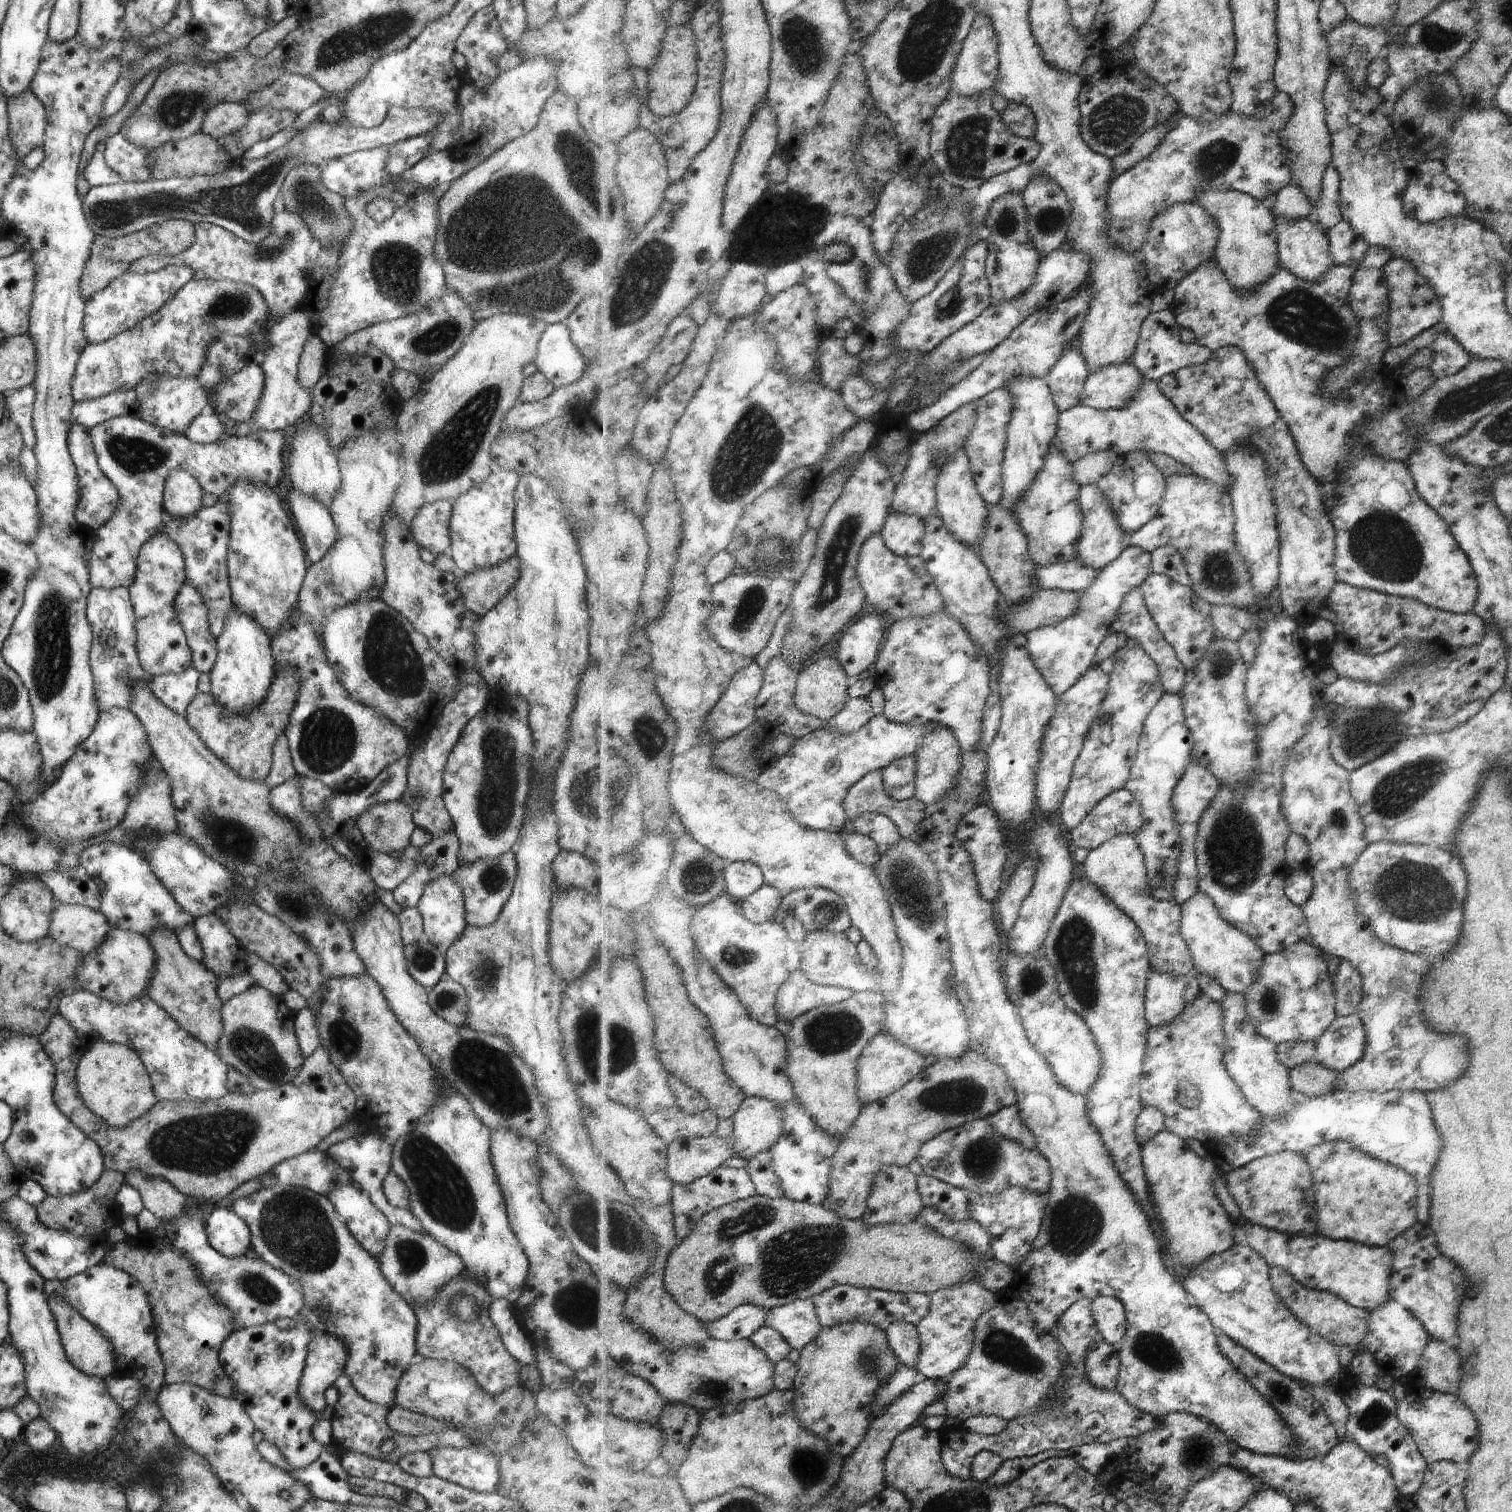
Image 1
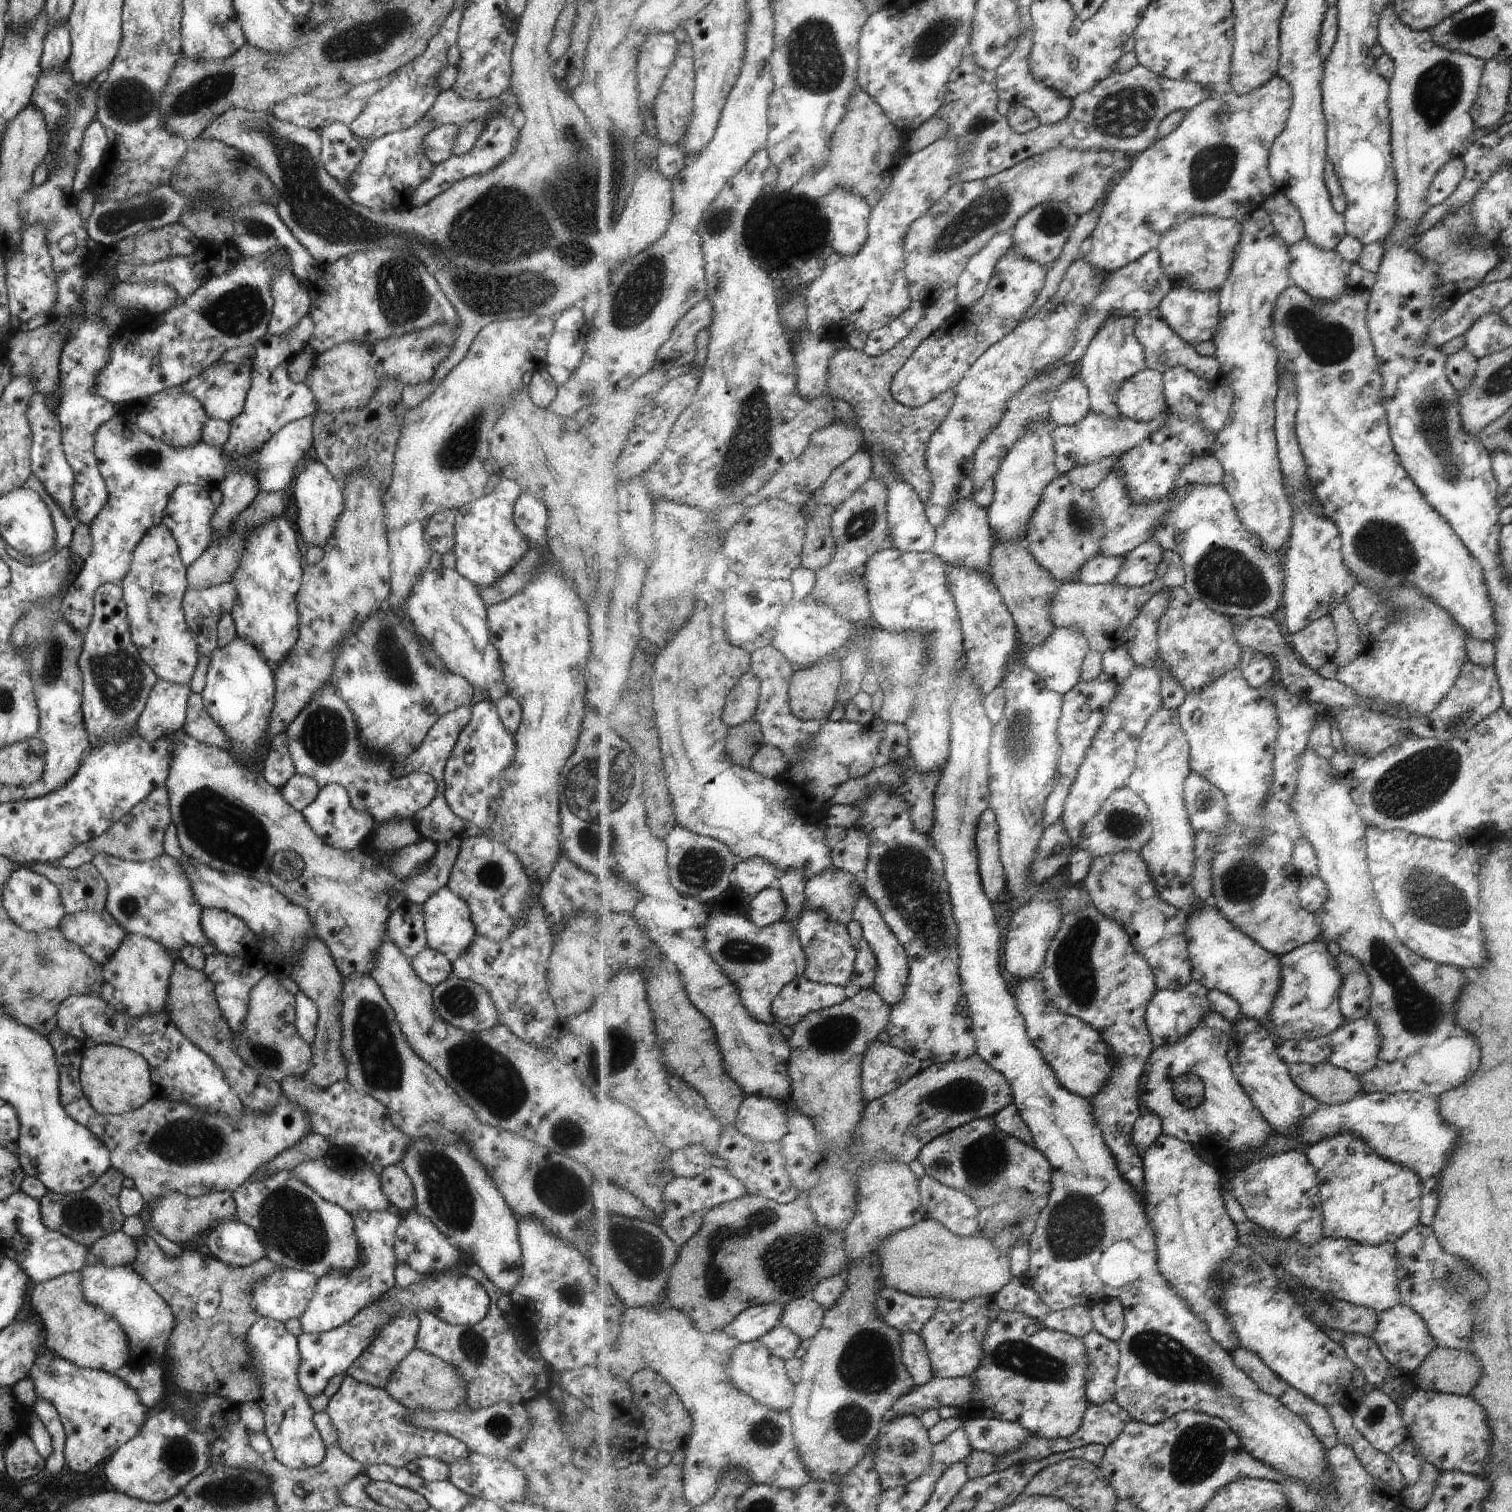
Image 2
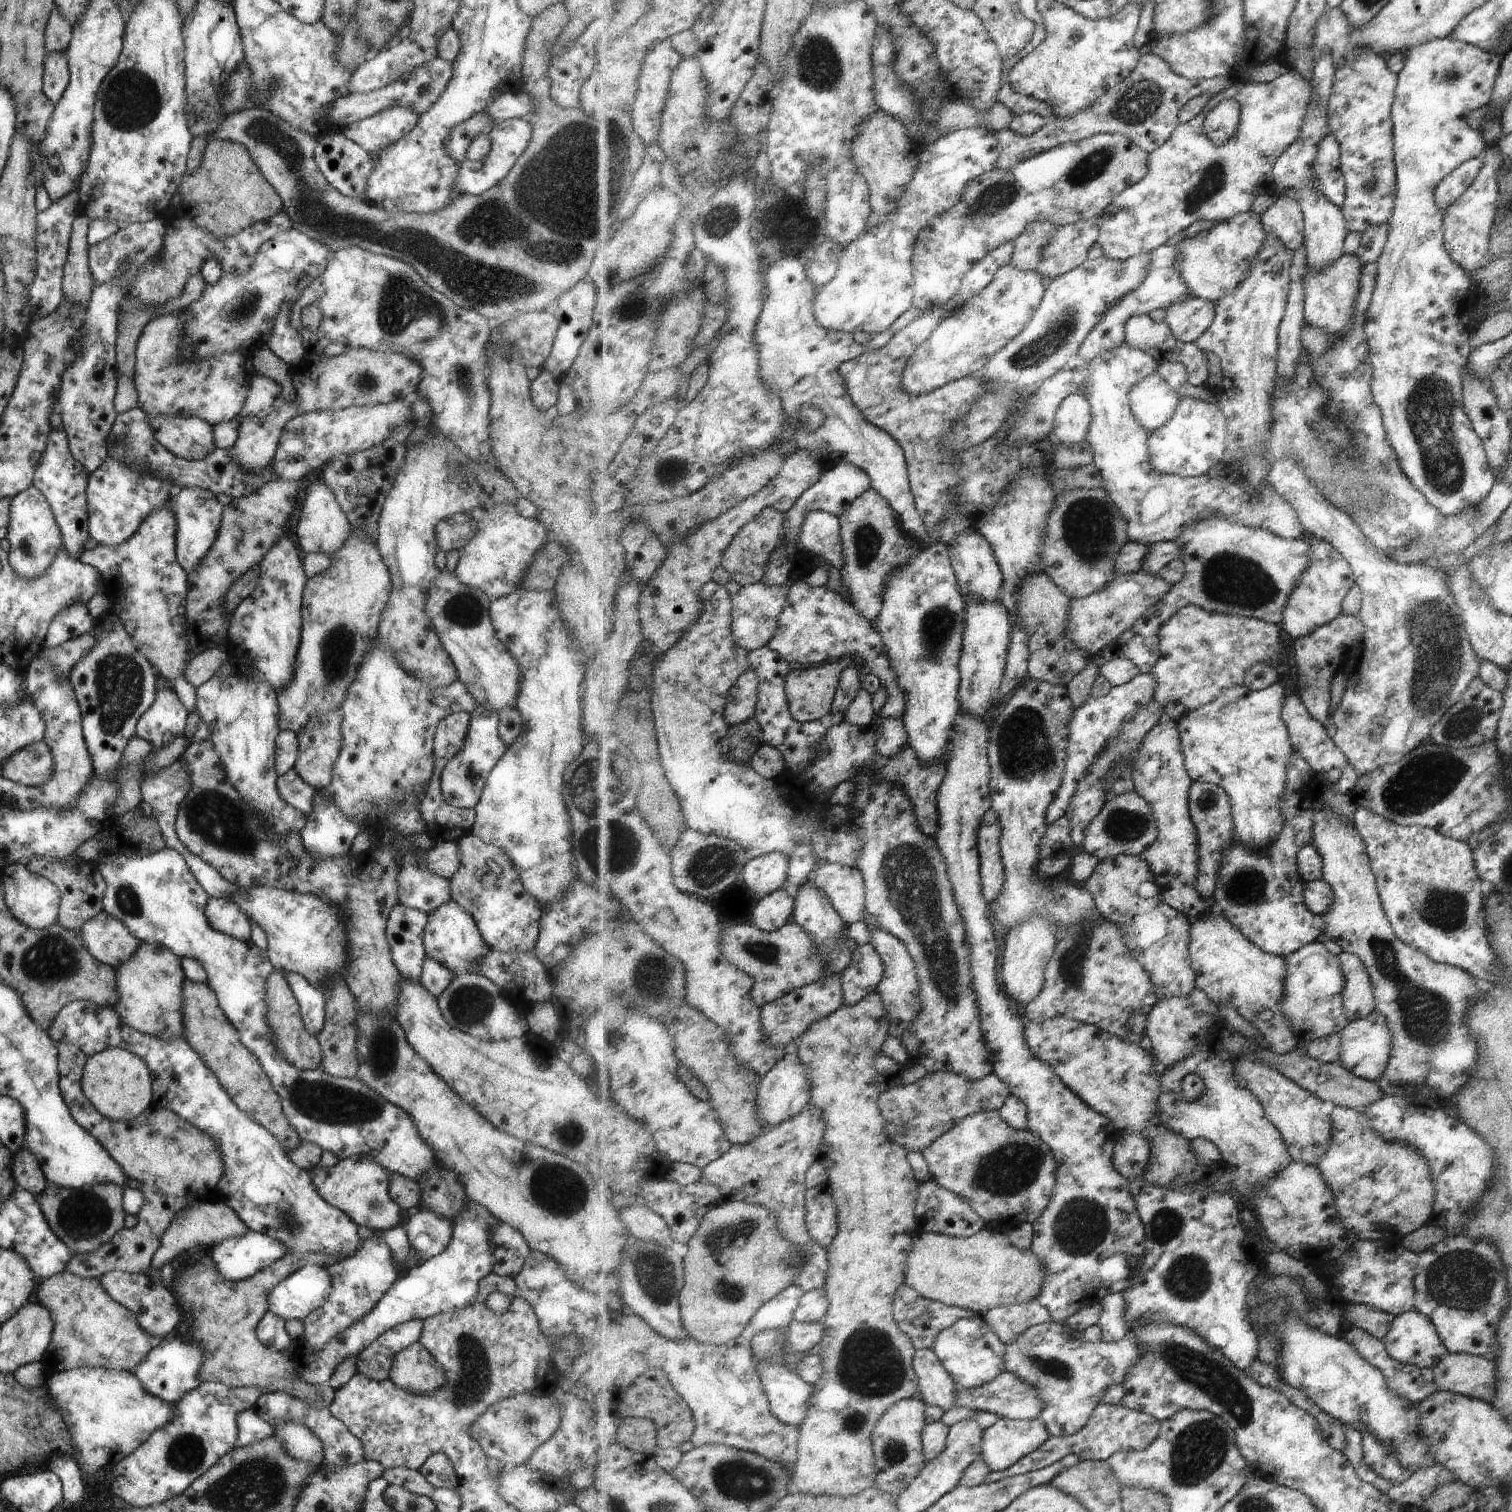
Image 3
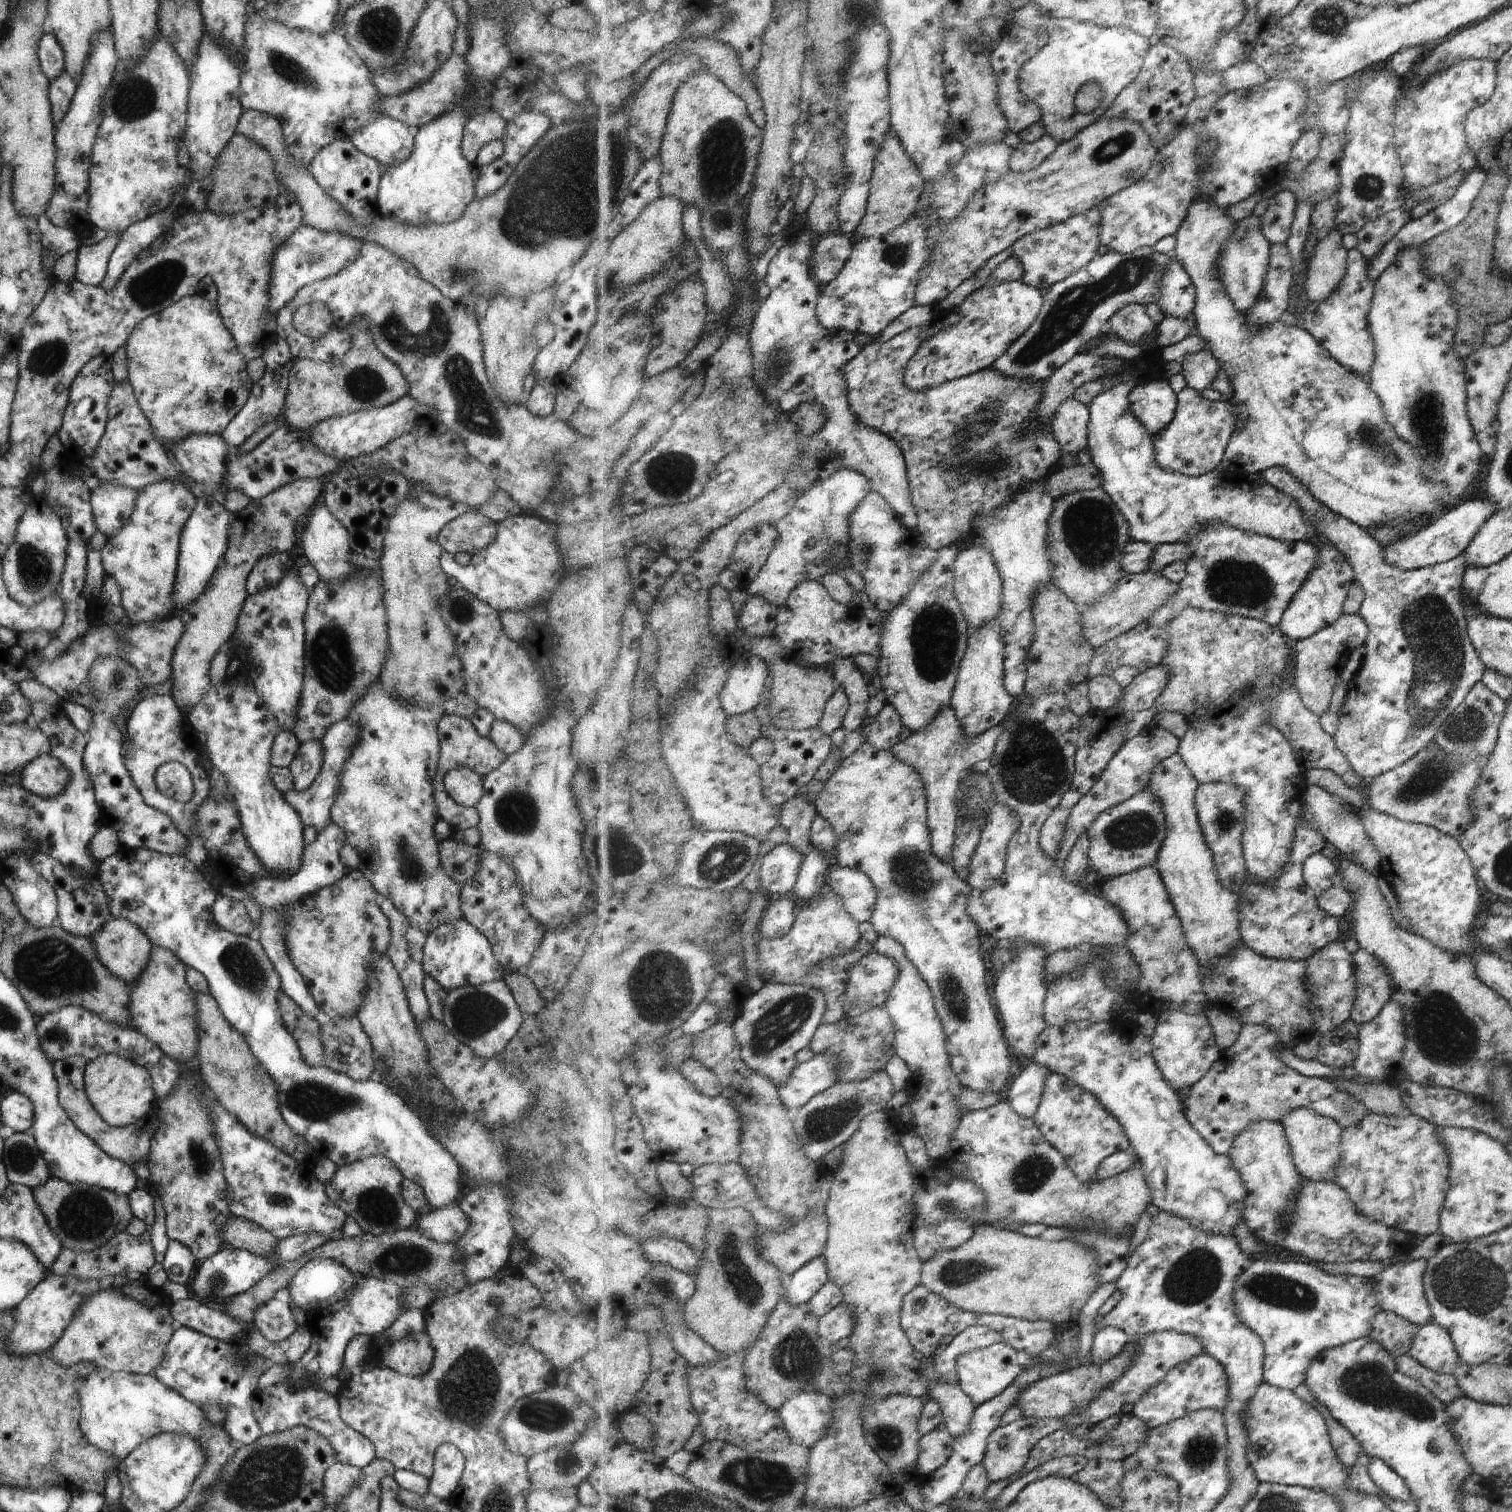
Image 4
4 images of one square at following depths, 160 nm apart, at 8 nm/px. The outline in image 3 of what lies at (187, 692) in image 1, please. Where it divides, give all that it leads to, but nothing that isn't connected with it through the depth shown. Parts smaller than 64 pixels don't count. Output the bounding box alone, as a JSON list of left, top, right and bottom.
[134,688,188,750]

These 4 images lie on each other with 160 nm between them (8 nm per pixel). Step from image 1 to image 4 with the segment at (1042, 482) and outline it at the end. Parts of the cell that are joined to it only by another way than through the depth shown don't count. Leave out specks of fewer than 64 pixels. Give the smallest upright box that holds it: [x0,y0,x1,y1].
[1052,488,1133,606]

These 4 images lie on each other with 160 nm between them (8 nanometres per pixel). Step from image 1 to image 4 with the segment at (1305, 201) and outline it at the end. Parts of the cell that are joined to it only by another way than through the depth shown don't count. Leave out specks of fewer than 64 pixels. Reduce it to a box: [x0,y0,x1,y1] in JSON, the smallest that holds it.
[1262,192,1298,244]

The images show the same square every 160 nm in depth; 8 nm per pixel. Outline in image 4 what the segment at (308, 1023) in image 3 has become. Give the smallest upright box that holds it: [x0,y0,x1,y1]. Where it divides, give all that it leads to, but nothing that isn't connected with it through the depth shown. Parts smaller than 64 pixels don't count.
[242,822,347,1019]

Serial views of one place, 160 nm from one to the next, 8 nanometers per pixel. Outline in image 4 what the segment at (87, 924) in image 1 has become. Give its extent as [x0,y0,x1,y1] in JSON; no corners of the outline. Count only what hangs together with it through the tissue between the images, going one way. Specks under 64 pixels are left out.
[90,917,152,984]

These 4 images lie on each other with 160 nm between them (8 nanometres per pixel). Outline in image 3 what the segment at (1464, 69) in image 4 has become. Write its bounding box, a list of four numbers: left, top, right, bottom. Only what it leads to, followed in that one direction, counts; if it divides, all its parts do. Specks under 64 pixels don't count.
[1364,38,1500,516]

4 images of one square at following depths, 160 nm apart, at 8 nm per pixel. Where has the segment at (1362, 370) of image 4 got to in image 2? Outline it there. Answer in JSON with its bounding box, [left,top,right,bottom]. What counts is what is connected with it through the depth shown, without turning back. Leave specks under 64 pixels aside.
[1289,237,1353,300]

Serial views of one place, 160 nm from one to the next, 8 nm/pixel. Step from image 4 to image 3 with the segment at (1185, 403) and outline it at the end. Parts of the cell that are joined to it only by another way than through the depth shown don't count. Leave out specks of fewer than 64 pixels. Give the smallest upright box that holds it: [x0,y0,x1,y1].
[1149,396,1229,477]

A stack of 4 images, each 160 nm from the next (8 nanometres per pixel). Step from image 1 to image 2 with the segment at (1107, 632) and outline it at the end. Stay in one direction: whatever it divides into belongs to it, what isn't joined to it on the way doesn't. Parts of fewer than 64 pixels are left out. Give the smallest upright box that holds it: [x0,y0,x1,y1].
[1025,540,1164,695]

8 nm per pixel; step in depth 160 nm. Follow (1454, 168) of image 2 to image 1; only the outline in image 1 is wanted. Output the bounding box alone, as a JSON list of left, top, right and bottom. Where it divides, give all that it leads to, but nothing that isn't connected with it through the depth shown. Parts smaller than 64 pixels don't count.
[1400,164,1466,224]

